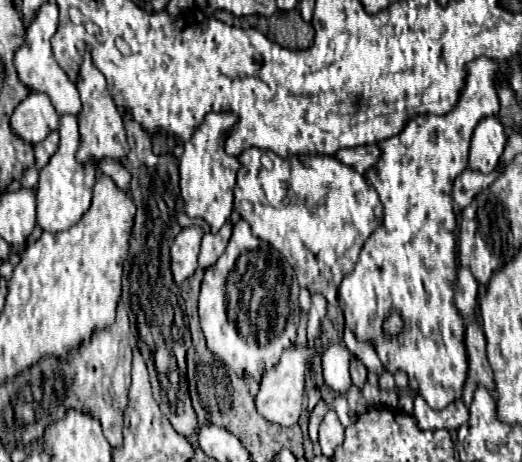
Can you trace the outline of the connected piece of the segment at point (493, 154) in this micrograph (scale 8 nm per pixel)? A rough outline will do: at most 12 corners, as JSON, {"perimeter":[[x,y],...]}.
{"perimeter":[[496,116],[472,134],[470,170],[492,172],[506,146]]}

